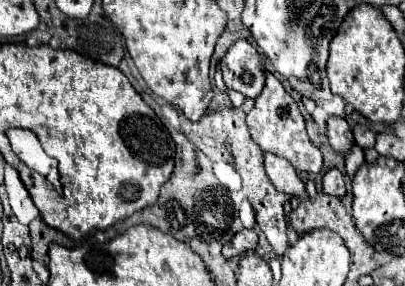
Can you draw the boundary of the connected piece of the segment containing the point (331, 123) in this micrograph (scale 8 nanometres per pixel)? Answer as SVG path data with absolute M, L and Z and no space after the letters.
M328 117L326 129L328 129L326 135L332 149L340 155L348 155L348 149L352 149L354 145L354 137L352 137L352 129L348 121L344 117Z

